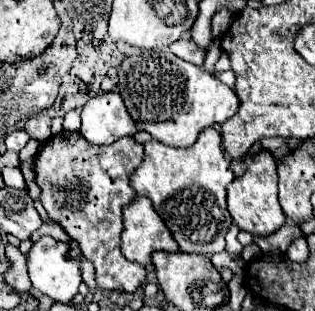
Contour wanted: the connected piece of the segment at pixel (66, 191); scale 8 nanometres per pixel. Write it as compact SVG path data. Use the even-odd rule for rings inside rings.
M61 131L45 141L35 157L35 181L41 189L41 203L47 215L59 223L65 233L79 243L81 253L95 265L95 281L99 289L119 289L135 293L145 285L145 267L131 263L119 249L119 233L123 229L123 205L131 203L135 191L127 185L127 177L143 159L143 145L133 137L123 137L107 147L87 143L81 133Z

